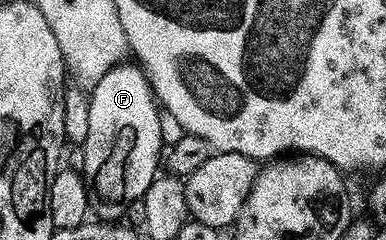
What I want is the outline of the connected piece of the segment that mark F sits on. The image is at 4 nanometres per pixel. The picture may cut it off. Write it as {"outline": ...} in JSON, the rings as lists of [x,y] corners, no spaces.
{"outline":[[[122,62],[111,68],[98,81],[89,95],[88,136],[82,145],[85,177],[90,178],[93,193],[98,196],[97,217],[105,222],[119,221],[128,205],[141,201],[158,175],[160,150],[164,148],[161,134],[161,109],[152,92],[152,85],[143,69],[135,63]]]}

